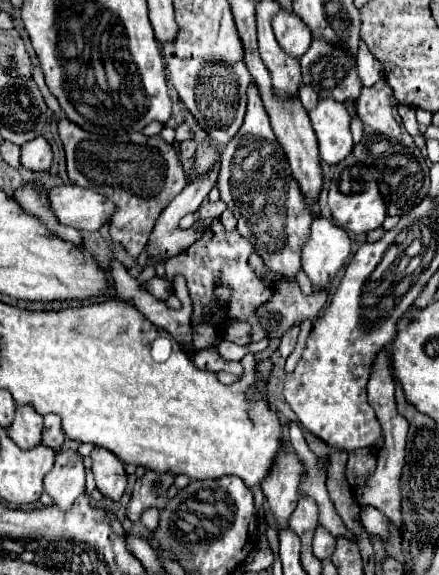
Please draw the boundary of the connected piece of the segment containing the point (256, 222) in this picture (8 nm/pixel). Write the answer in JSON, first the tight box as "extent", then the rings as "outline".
{"extent":[218,84,312,278],"outline":[[[250,84],[248,88],[246,120],[230,144],[222,148],[220,158],[222,168],[218,190],[220,198],[238,220],[238,232],[254,244],[256,252],[264,258],[272,272],[284,278],[296,278],[296,272],[302,268],[300,254],[308,240],[312,214],[306,200],[300,196],[300,186],[288,168],[288,158],[272,132],[256,84]]]}

